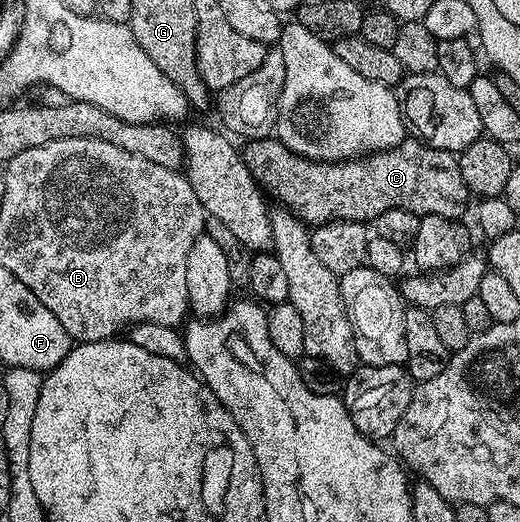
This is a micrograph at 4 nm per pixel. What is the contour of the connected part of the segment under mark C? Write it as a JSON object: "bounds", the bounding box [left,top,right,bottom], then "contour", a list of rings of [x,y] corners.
{"bounds":[244,137,471,227],"contour":[[[276,137],[250,139],[244,146],[245,164],[249,166],[249,172],[258,184],[270,196],[277,195],[276,202],[280,206],[300,217],[306,225],[313,227],[321,227],[324,223],[333,223],[337,219],[368,224],[387,213],[387,209],[400,207],[420,216],[438,215],[460,220],[461,214],[468,209],[471,202],[469,190],[463,181],[463,173],[459,173],[458,156],[452,151],[435,149],[420,141],[406,141],[390,151],[375,151],[368,157],[358,157],[339,163],[320,163],[318,159],[304,159],[302,155],[297,155],[283,146]]]}

